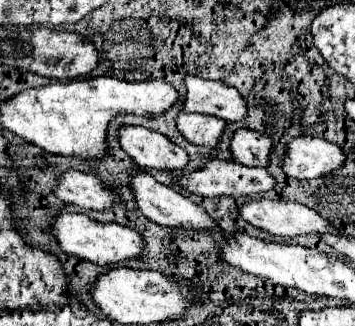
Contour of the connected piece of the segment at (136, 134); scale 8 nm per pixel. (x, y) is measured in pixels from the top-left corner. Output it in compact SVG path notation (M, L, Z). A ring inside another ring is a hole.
M122 125L118 129L120 147L142 169L182 169L188 155L182 147L174 145L166 135L140 125Z

